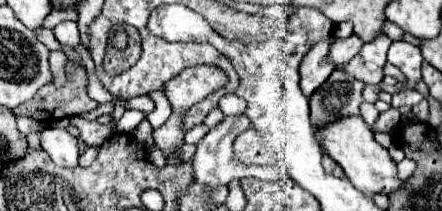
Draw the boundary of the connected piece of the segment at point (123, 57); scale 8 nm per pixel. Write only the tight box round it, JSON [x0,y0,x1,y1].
[103,26,141,75]

